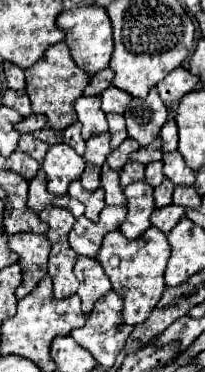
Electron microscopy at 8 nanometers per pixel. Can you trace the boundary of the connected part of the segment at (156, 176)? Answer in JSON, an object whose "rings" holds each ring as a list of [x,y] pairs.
{"rings":[[[149,162],[147,168],[145,168],[145,180],[153,188],[157,188],[165,180],[165,176],[163,176],[163,164],[161,162]]]}

